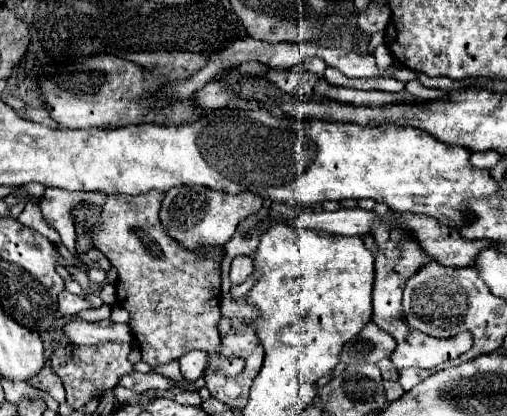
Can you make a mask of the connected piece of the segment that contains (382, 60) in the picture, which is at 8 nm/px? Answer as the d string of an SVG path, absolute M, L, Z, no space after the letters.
M381 44L374 53L377 65L381 69L387 69L388 62L393 62L393 56L385 44Z

